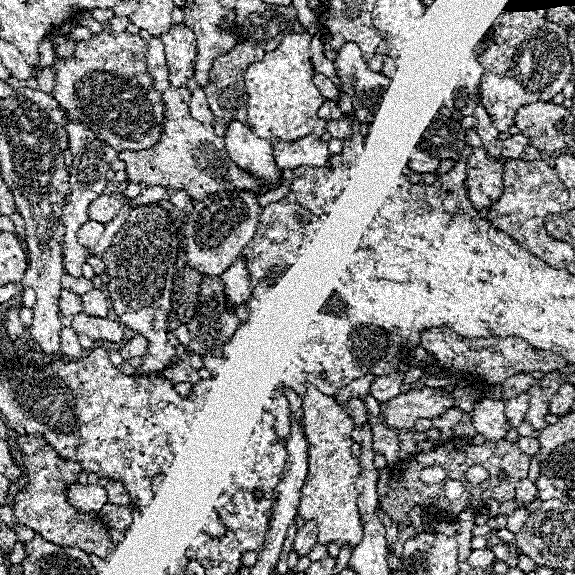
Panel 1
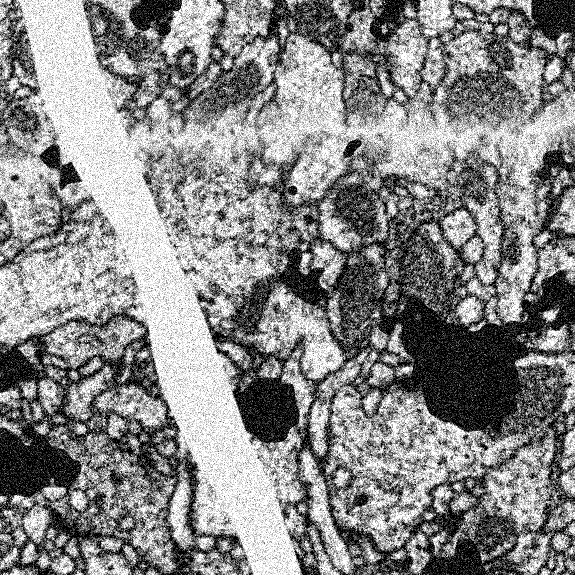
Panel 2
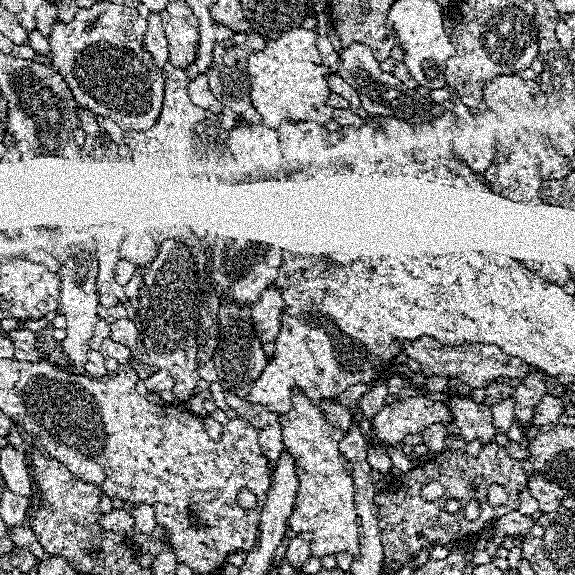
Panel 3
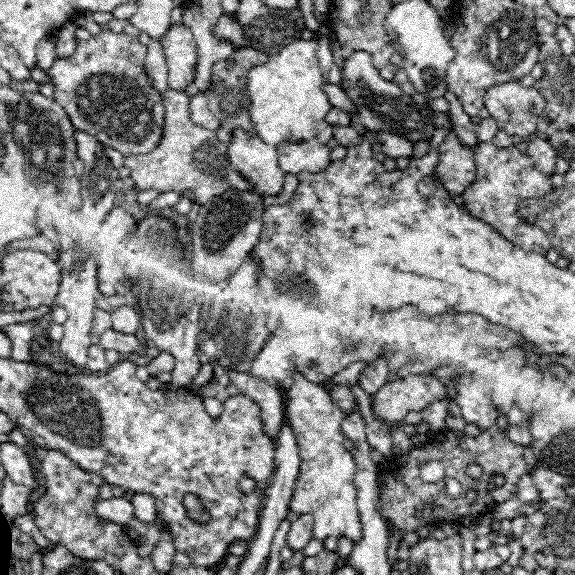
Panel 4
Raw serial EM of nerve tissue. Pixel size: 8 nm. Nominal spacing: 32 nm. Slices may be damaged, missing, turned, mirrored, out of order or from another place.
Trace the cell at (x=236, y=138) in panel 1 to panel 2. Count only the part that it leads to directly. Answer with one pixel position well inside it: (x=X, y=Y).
(x=320, y=163)

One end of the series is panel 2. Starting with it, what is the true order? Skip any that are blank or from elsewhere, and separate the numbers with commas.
2, 3, 4, 1

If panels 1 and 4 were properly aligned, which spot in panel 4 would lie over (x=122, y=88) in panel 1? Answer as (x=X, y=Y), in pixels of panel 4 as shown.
(x=123, y=91)

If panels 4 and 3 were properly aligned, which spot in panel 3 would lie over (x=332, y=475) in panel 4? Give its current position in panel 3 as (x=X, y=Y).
(x=331, y=496)

